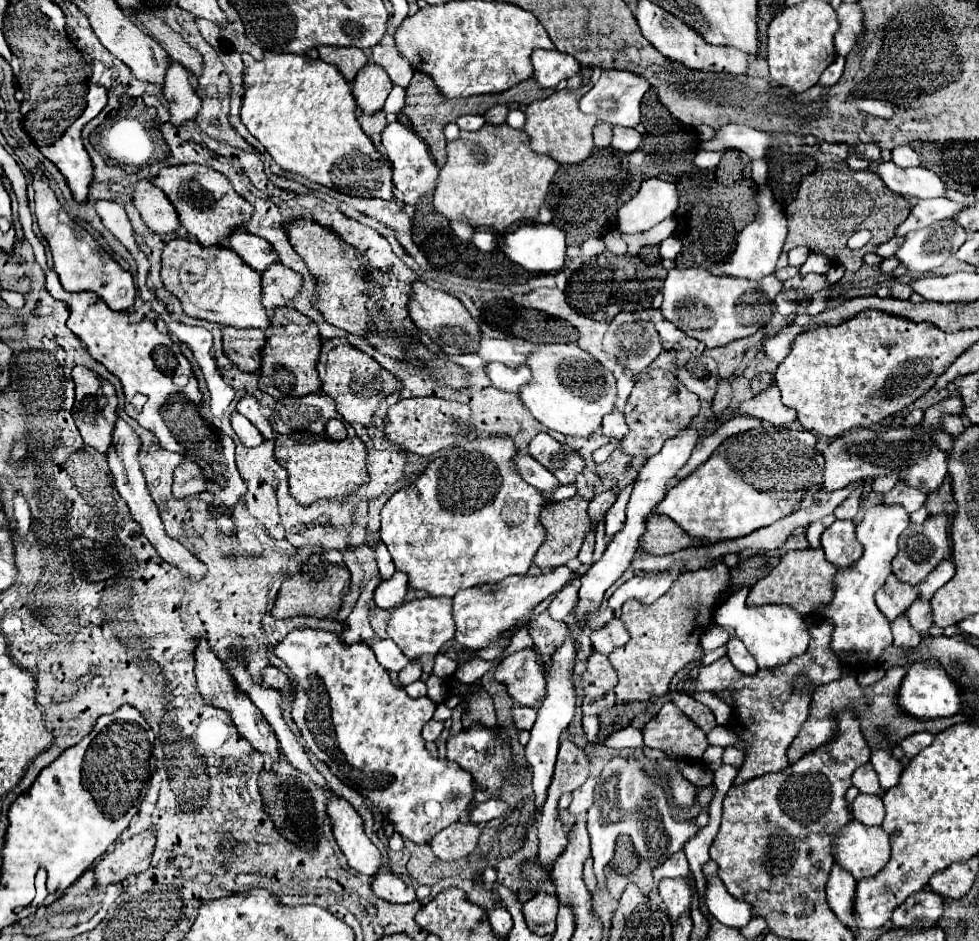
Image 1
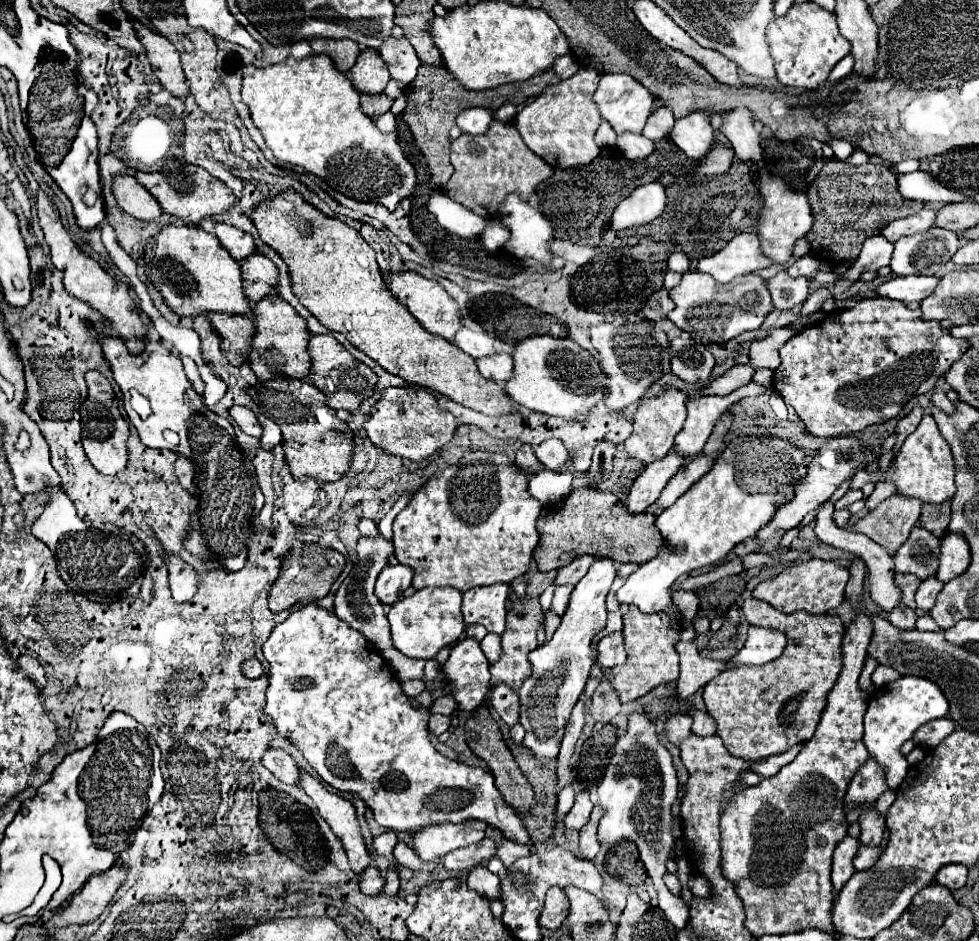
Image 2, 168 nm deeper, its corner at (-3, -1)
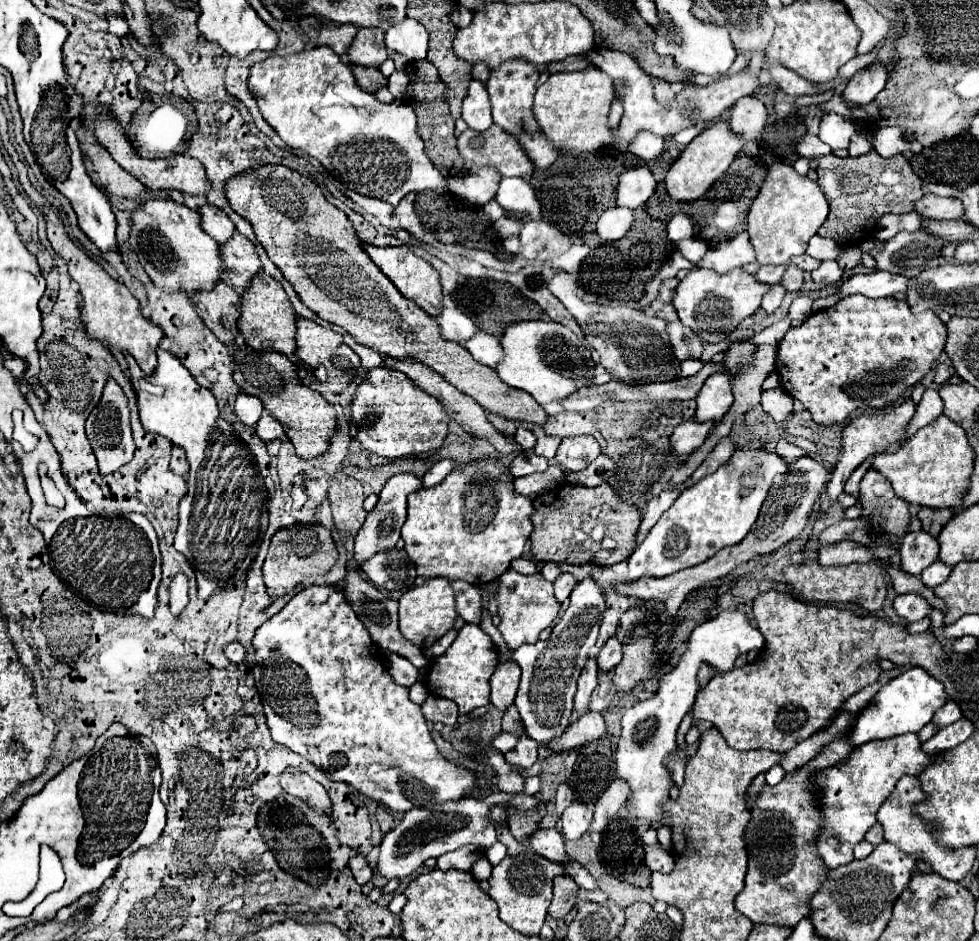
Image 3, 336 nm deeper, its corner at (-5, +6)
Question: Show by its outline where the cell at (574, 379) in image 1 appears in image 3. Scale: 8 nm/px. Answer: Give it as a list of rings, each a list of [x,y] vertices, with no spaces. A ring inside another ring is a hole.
[[[527,320],[507,324],[499,342],[503,348],[503,360],[495,366],[499,378],[513,388],[525,390],[539,404],[571,396],[579,388],[587,386],[595,374],[589,348],[575,332],[559,322]]]

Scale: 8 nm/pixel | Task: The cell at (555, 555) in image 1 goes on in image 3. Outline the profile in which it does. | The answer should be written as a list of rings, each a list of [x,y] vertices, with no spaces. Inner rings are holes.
[[[605,482],[597,488],[581,484],[561,484],[533,498],[533,532],[531,552],[537,562],[567,562],[567,564],[591,564],[611,566],[625,560],[635,546],[635,532],[641,524],[641,512],[637,506],[619,500],[617,492]]]

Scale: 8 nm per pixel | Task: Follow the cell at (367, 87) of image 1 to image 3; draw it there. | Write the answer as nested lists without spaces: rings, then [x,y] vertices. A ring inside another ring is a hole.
[[[359,28],[347,52],[351,64],[379,68],[383,60],[387,60],[383,34],[385,32],[379,28]]]

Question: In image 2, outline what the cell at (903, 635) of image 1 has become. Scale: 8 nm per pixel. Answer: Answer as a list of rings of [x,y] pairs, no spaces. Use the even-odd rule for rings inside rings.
[[[897,605],[893,609],[893,613],[889,615],[889,621],[891,621],[891,625],[895,625],[901,631],[911,631],[911,629],[915,629],[917,615],[913,613],[913,609],[909,609],[905,605]]]

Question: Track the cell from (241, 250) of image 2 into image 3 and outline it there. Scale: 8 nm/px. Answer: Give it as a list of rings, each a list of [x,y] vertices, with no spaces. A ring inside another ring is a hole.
[[[203,204],[197,208],[199,216],[201,216],[201,228],[203,232],[207,232],[211,238],[215,238],[215,242],[223,242],[227,238],[231,238],[231,234],[235,234],[235,226],[231,224],[231,220],[227,218],[227,214],[213,206],[213,204]]]

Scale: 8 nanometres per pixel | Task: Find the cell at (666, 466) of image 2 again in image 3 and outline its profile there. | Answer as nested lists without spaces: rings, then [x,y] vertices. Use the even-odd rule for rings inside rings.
[[[689,418],[675,428],[671,436],[671,446],[675,448],[675,452],[679,452],[679,456],[689,456],[705,442],[713,426],[715,426],[713,420],[697,422],[695,418]]]

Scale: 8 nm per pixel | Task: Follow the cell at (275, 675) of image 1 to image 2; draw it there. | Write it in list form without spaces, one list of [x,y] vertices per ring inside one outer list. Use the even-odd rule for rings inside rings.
[[[255,657],[255,659],[249,659],[249,661],[245,661],[243,675],[245,675],[245,677],[253,677],[253,679],[257,679],[257,677],[265,677],[265,671],[263,671],[263,665],[261,665],[261,661],[259,661],[257,657]]]

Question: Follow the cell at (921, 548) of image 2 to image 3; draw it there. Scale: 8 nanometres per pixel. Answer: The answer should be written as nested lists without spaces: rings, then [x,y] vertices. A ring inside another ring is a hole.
[[[909,532],[901,540],[901,570],[913,576],[919,576],[927,566],[937,560],[939,544],[927,532]]]

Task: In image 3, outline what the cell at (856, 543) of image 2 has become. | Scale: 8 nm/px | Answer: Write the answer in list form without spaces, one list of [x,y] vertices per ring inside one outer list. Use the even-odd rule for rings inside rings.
[[[909,398],[899,406],[893,408],[885,408],[879,414],[859,414],[855,418],[851,418],[851,422],[845,426],[843,430],[843,448],[841,448],[841,456],[831,472],[831,480],[827,484],[827,494],[831,498],[837,498],[839,492],[843,492],[843,484],[847,482],[849,474],[867,458],[873,454],[881,454],[885,452],[891,444],[901,444],[903,440],[907,440],[907,424],[915,414],[915,402]]]

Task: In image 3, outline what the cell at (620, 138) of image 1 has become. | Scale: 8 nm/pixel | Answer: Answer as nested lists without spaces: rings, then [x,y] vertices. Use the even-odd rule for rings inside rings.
[[[639,132],[639,136],[631,144],[631,152],[643,160],[657,160],[663,152],[663,138],[651,132]]]

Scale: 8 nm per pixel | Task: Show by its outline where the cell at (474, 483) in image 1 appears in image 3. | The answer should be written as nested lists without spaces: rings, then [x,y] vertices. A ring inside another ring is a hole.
[[[481,458],[455,468],[455,472],[451,472],[441,484],[413,492],[409,496],[407,522],[403,524],[401,538],[419,576],[443,576],[447,580],[467,580],[469,584],[483,586],[497,580],[511,566],[511,560],[521,556],[533,530],[531,512],[533,502],[513,490],[513,476],[509,468],[505,468],[497,458]]]

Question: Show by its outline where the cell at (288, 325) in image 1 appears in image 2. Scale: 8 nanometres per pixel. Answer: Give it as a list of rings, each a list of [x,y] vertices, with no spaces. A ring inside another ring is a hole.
[[[273,295],[269,299],[263,299],[255,305],[253,315],[257,317],[255,323],[255,337],[253,337],[253,351],[249,355],[249,363],[253,373],[261,383],[273,381],[273,379],[309,379],[311,375],[311,355],[307,351],[307,343],[311,339],[311,333],[307,329],[305,319],[279,295]]]

